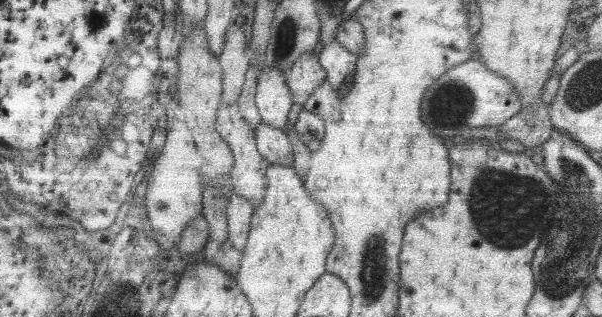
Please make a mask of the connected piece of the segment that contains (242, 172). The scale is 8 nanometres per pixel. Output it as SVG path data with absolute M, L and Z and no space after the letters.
M219 103L215 116L215 130L220 134L223 142L228 146L233 158L229 185L233 193L241 198L246 198L253 205L259 205L265 192L264 174L269 163L261 157L255 146L254 130L243 120L235 103Z

